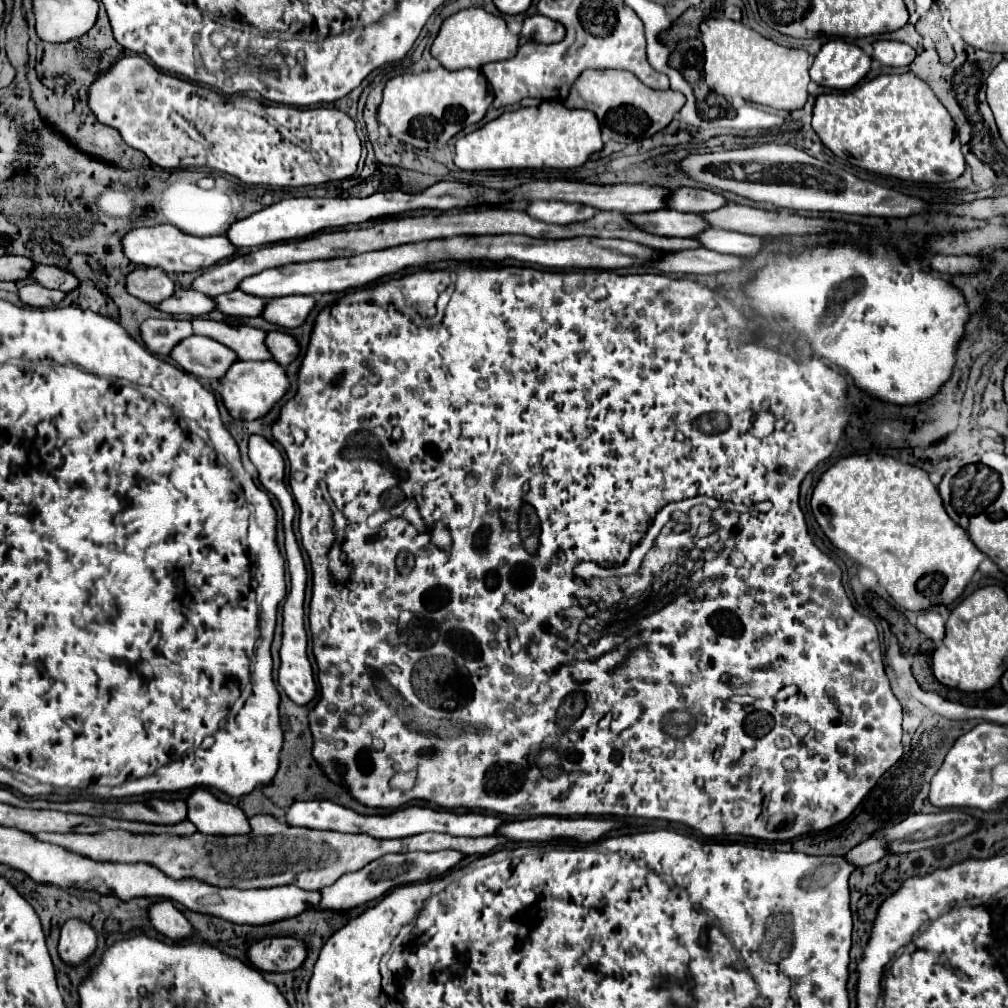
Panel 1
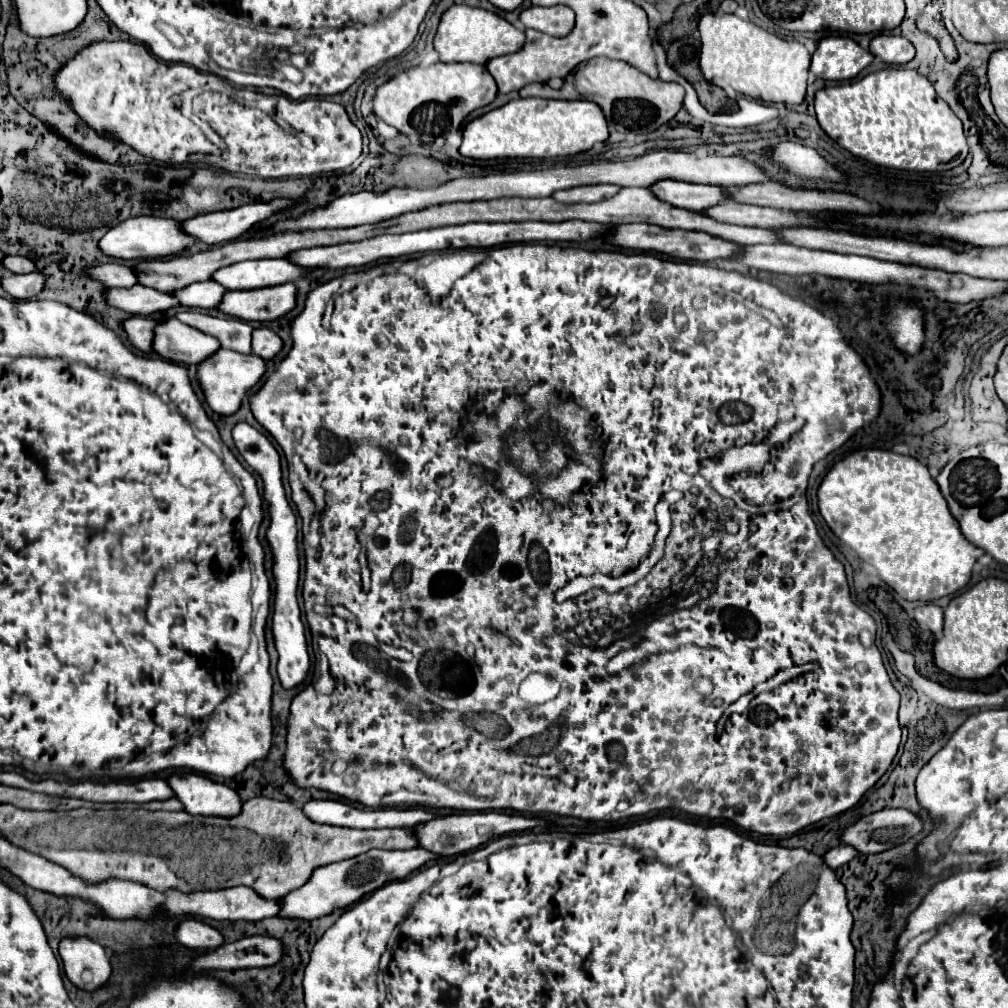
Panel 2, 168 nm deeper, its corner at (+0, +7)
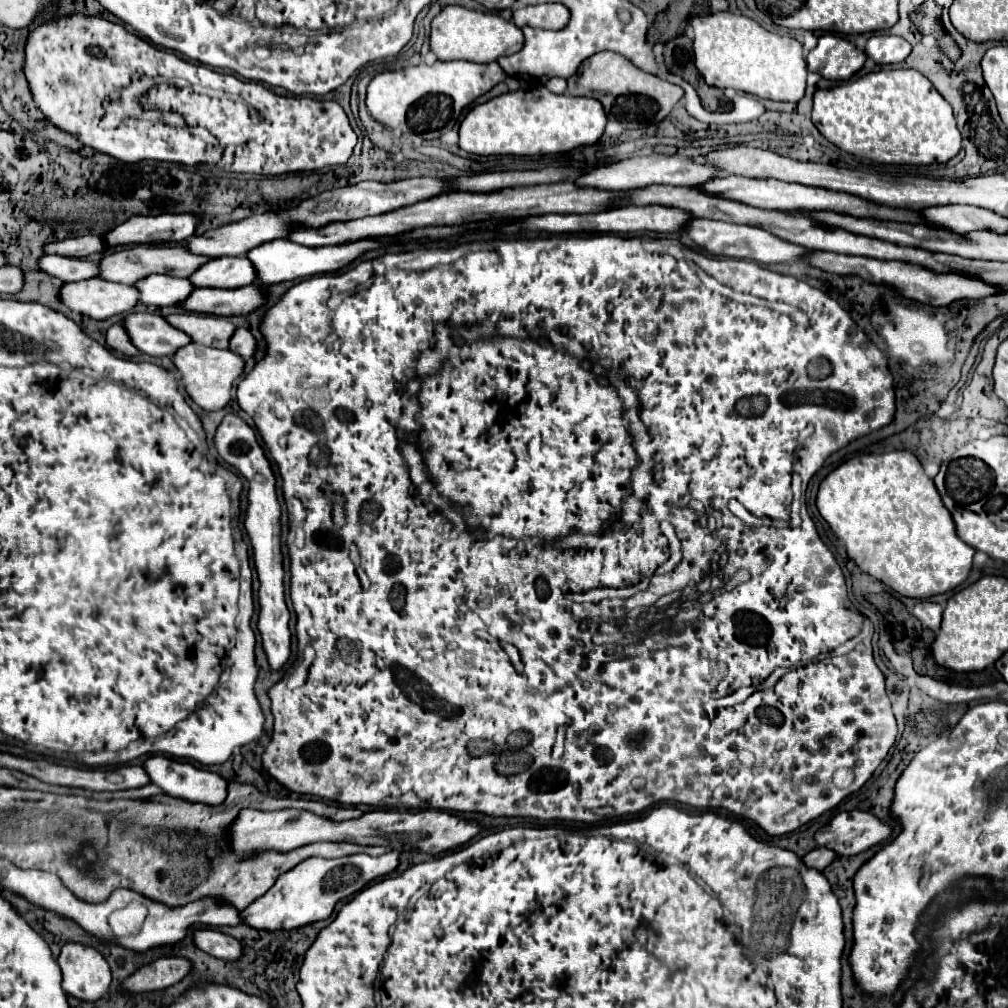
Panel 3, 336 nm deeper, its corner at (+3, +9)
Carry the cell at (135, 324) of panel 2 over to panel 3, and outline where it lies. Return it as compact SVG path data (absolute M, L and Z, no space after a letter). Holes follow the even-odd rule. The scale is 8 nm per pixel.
M113 324L113 326L107 330L105 340L107 340L107 344L109 344L113 350L117 350L117 352L121 352L121 354L125 354L125 356L137 356L137 354L139 354L139 352L135 350L135 346L131 344L131 340L129 340L123 324Z

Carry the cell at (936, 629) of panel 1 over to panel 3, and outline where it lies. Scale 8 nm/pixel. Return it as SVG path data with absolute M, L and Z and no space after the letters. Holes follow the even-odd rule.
M921 600L913 606L913 616L925 626L925 628L931 628L936 634L940 630L941 614L943 614L943 608L941 604L937 602L931 602L931 600Z

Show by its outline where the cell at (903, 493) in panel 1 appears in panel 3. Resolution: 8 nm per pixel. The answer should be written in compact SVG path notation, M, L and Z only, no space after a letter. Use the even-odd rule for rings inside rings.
M907 450L862 453L839 464L819 486L817 492L819 514L827 520L833 534L845 542L847 554L869 576L881 580L901 596L931 598L961 586L973 564L975 550L957 538L955 522L943 506L941 496L931 478L923 472L919 460Z

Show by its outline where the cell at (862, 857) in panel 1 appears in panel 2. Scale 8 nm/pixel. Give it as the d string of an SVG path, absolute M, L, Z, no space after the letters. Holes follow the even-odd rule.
M836 846L832 850L828 850L824 854L824 862L830 866L830 868L838 868L842 864L848 864L852 858L858 856L858 850L856 848L850 848L850 846Z

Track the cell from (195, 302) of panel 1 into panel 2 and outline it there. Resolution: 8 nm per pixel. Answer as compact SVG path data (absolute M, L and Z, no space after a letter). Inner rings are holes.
M108 288L108 302L114 308L120 308L130 314L142 314L150 316L156 312L166 312L174 306L178 306L176 296L170 292L158 292L154 288Z

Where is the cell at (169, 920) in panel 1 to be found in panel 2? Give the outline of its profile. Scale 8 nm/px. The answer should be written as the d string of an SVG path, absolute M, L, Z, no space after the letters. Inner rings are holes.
M186 918L182 920L176 930L174 930L174 938L188 946L188 948L196 948L196 950L208 950L208 948L218 948L222 944L222 934L208 926L202 920L196 918Z

